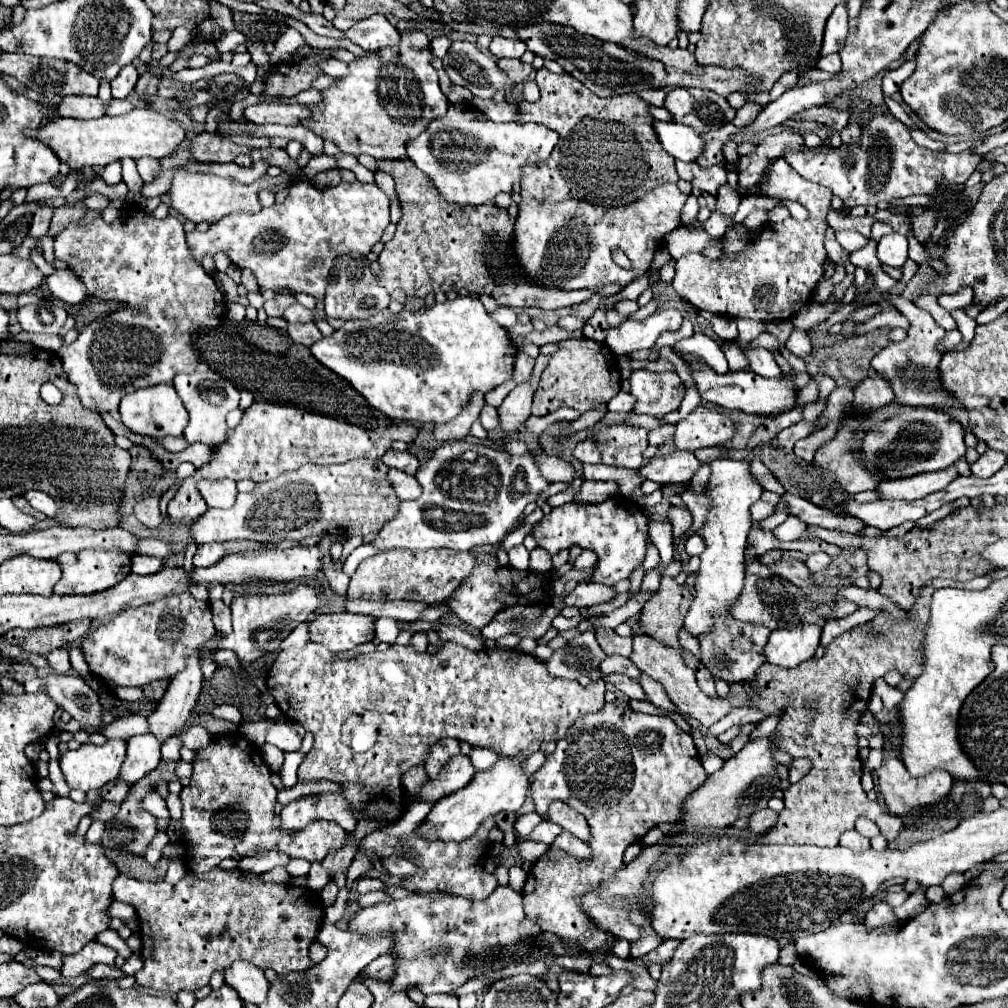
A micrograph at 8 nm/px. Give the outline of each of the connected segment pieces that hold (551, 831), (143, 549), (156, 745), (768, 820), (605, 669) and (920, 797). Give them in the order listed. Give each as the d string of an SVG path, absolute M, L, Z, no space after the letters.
M542 821L538 827L534 827L534 831L530 835L518 835L518 843L522 841L538 841L538 843L546 843L546 845L552 845L554 839L558 837L562 829L550 821Z
M140 539L136 547L138 547L136 549L138 555L148 555L148 557L156 557L156 559L164 559L168 555L168 545L158 539Z
M150 733L130 737L126 743L128 743L128 755L126 755L126 761L122 765L120 779L134 785L146 773L150 773L158 767L160 749L164 743L156 735L150 735Z
M762 809L762 811L756 811L752 817L750 817L750 829L754 833L766 833L770 831L774 825L778 823L778 813L772 811L772 809Z
M606 655L606 659L604 659L602 665L600 665L600 671L602 671L602 675L624 673L624 675L628 675L628 677L632 677L632 679L638 679L638 677L640 677L638 667L636 667L630 659L620 657L620 655Z
M884 743L884 765L876 771L876 775L878 775L878 787L884 795L884 801L894 815L906 815L908 811L918 811L924 805L936 803L942 797L946 797L952 789L952 777L948 771L930 771L918 779L912 777L904 767L904 763L900 761L900 757L896 757L896 753L892 751L890 743Z

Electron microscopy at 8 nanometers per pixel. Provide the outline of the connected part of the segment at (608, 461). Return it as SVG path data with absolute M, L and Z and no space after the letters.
M594 427L594 439L602 451L602 463L612 467L640 469L648 463L644 451L648 447L648 431L638 427Z

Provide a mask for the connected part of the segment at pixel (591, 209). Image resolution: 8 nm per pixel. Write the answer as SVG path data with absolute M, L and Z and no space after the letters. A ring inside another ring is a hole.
M662 183L634 203L604 207L584 199L564 199L560 203L520 203L514 227L516 251L522 267L534 283L558 289L586 289L608 283L628 285L652 263L659 243L682 225L680 211L688 195L674 183ZM620 249L632 261L632 271L618 267L612 253Z

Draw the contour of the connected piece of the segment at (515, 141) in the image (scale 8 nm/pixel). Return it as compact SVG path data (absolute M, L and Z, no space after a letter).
M450 103L448 113L444 117L432 119L430 125L406 145L408 159L416 163L420 171L424 171L436 185L436 189L452 203L458 205L482 205L494 201L494 195L500 191L510 193L512 185L520 181L520 167L528 161L542 161L550 155L550 151L558 143L558 133L540 123L494 123L486 119L476 107L470 103Z

